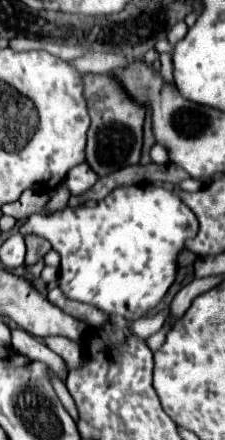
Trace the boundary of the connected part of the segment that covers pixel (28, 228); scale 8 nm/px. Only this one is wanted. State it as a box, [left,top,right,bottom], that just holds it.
[19,182,197,320]

